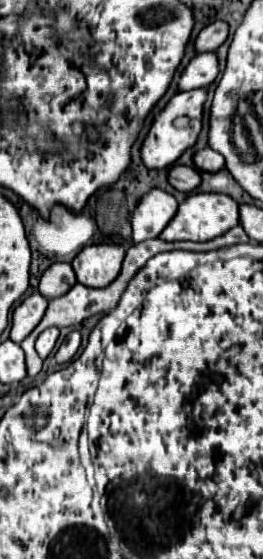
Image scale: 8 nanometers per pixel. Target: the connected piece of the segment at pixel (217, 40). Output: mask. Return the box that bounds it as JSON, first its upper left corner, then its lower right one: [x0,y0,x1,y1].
[195,21,229,53]

